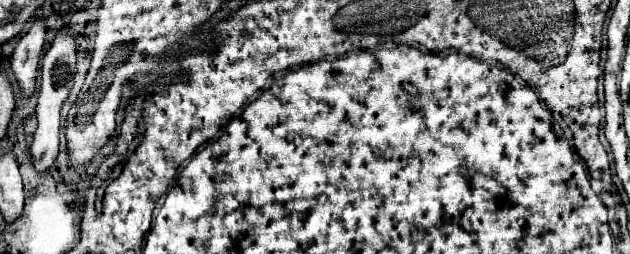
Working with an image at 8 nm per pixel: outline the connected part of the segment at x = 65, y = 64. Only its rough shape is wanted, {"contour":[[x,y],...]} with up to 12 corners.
{"contour":[[59,28],[43,54],[31,158],[49,170],[61,106],[73,88],[77,44]]}

